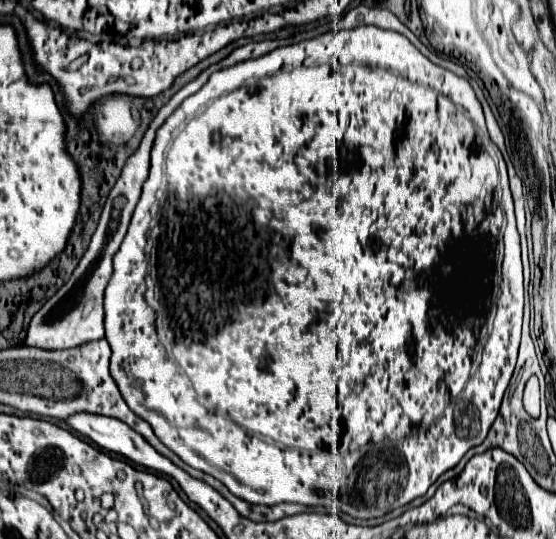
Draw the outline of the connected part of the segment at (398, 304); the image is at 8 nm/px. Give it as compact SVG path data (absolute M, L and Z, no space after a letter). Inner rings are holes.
M377 27L329 31L315 39L301 41L289 47L279 47L259 59L249 59L213 73L209 77L209 83L201 91L185 99L165 121L165 125L158 129L150 153L149 177L142 187L141 199L133 211L127 235L113 257L113 275L105 289L105 339L111 345L111 377L115 379L125 403L137 417L145 419L151 429L155 429L159 441L167 445L183 463L213 475L233 495L239 495L239 499L247 499L247 503L301 503L309 507L323 505L337 507L343 513L349 513L351 517L371 519L381 517L425 495L441 473L453 469L471 447L481 445L485 441L515 369L522 334L523 273L501 271L505 259L505 211L511 211L511 205L505 205L501 197L503 181L507 181L510 191L506 163L489 136L481 103L471 85L463 77L431 63L399 33L383 31ZM223 99L231 101L231 107L225 111L225 115L227 121L235 121L235 135L225 135L227 129L223 129ZM227 147L235 151L235 159L233 167L231 163L225 163L225 175L229 173L231 179L225 181L223 187L223 157L227 155ZM162 169L165 169L167 187L171 187L171 193L177 193L177 215L185 215L171 215L171 211L167 211L167 203L161 203L159 235L153 243L153 259L149 271L149 275L157 283L155 295L159 303L167 303L161 301L161 297L165 297L165 271L169 271L169 263L173 263L171 255L177 247L179 315L167 315L167 305L161 305L159 313L165 331L163 343L173 341L171 337L175 333L175 325L181 323L181 333L173 345L173 351L165 349L159 343L155 331L155 311L145 303L145 276L149 261L145 247L153 220L151 205L156 201L159 181L163 179ZM135 379L141 379L145 387L133 389L131 383ZM463 389L465 401L459 399ZM447 405L449 417L441 417ZM381 445L387 447L385 459L381 461L381 473L351 475L359 459L369 449Z

